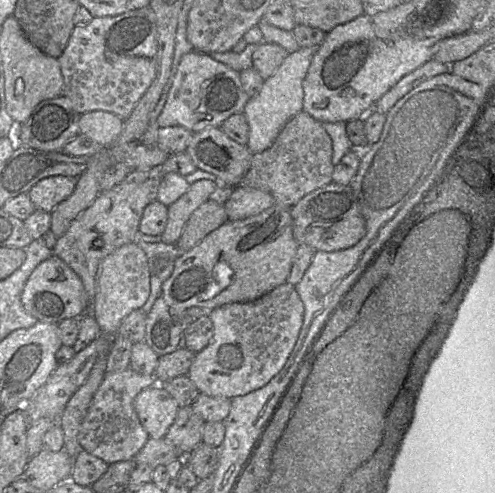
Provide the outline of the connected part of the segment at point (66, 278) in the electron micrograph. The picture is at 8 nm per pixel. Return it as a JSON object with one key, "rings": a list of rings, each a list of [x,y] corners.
{"rings":[[[56,255],[44,260],[34,269],[21,293],[21,302],[31,316],[45,323],[80,318],[90,308],[90,299],[81,278]]]}

